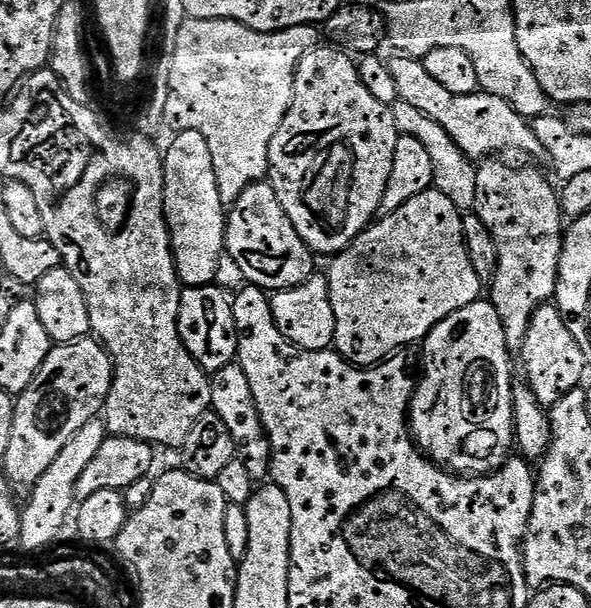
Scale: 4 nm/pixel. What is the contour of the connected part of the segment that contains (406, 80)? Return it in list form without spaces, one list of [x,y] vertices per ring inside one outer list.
[[[405,54],[395,55],[395,60],[389,61],[388,67],[392,81],[396,84],[398,99],[416,106],[420,113],[426,114],[454,139],[463,154],[474,162],[506,154],[509,148],[518,152],[527,152],[530,156],[543,155],[541,142],[531,128],[531,121],[521,116],[504,98],[493,91],[479,90],[472,95],[452,94],[445,86],[440,86],[432,74],[428,74],[425,63],[421,59]]]

